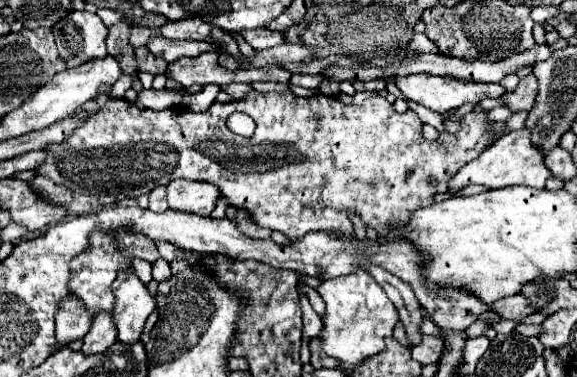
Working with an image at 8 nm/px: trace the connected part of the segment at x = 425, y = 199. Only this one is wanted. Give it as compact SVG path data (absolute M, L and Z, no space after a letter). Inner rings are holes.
M289 89L269 95L251 91L245 101L213 101L203 113L175 109L151 111L139 109L125 99L109 99L99 113L73 129L65 143L45 147L47 157L35 169L29 187L41 199L57 207L65 207L75 215L87 215L95 207L115 205L121 199L135 199L143 193L151 193L155 187L165 187L173 179L207 181L219 189L219 195L229 207L247 211L259 227L277 229L289 239L301 239L311 231L353 235L353 225L347 217L349 211L359 211L367 225L381 235L389 235L405 227L415 209L431 205L435 193L445 193L449 179L465 163L475 159L487 147L487 141L493 141L495 133L501 129L503 123L495 123L493 127L487 125L487 113L467 113L459 133L451 135L441 131L437 139L427 141L423 139L423 123L417 113L411 109L403 115L395 113L393 105L379 95L365 99L361 105L343 105L327 95L301 99ZM235 111L251 115L257 123L251 139L229 131L227 117Z

